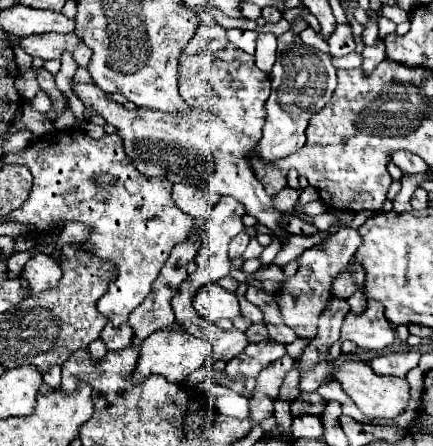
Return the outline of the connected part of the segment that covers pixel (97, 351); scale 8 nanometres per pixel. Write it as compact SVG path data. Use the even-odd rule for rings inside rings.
M98 338L98 340L94 340L94 342L88 346L88 352L92 354L92 362L98 364L98 360L102 360L102 356L104 356L108 350L106 350L104 342Z

